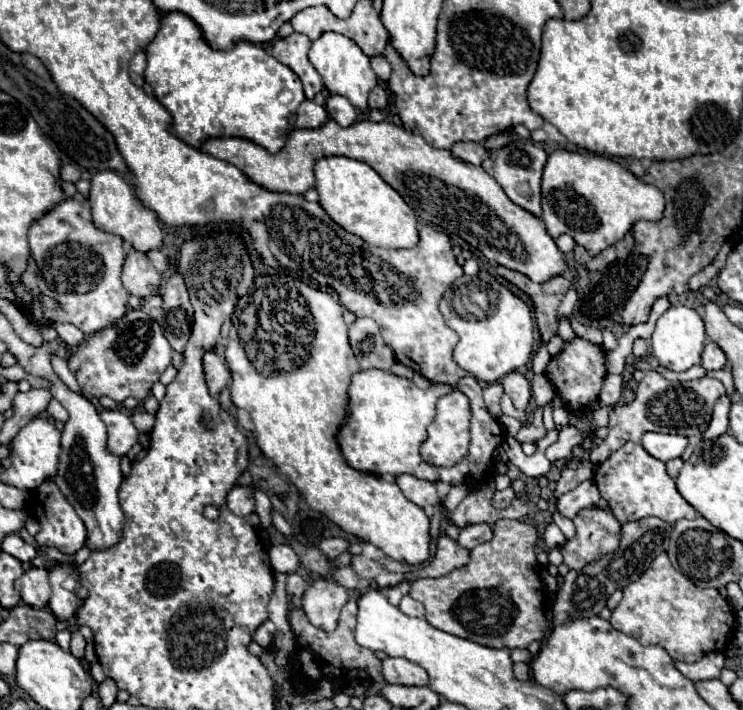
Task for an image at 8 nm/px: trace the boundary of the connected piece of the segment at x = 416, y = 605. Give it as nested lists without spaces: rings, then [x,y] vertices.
[[[404,594],[404,598],[402,598],[402,602],[400,602],[398,608],[400,608],[404,614],[408,614],[408,616],[418,616],[418,618],[424,616],[424,606],[422,606],[420,602],[416,602],[414,598],[410,598],[408,594]]]

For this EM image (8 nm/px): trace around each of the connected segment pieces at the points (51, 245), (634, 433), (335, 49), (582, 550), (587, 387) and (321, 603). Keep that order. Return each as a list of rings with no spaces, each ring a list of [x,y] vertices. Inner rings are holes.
[[[66,198],[56,204],[46,216],[30,226],[30,248],[32,262],[28,264],[22,282],[36,296],[30,304],[24,304],[24,314],[36,324],[70,322],[78,326],[84,334],[94,334],[102,328],[112,326],[120,320],[128,308],[128,290],[120,282],[124,252],[122,238],[116,234],[106,234],[92,224],[90,202]],[[38,296],[52,296],[62,308],[52,312],[42,308]]]
[[[646,372],[644,380],[638,384],[636,398],[632,404],[616,406],[612,410],[612,418],[608,424],[608,436],[604,442],[590,450],[590,462],[600,464],[604,462],[614,450],[618,450],[628,440],[640,442],[642,434],[646,432],[664,432],[664,434],[680,434],[686,438],[698,438],[708,428],[708,422],[712,418],[714,402],[724,396],[724,386],[720,380],[704,376],[690,382],[668,382],[656,372]]]
[[[324,32],[318,40],[312,42],[310,54],[308,54],[312,66],[318,70],[324,86],[330,94],[340,94],[350,100],[350,104],[358,110],[366,110],[368,92],[378,84],[378,78],[374,70],[370,68],[370,58],[346,36],[336,32]]]
[[[584,508],[572,522],[576,526],[576,536],[560,548],[564,564],[570,570],[582,570],[588,562],[600,560],[616,550],[622,526],[610,510]]]
[[[580,336],[564,342],[562,350],[556,356],[552,356],[552,360],[548,362],[548,368],[546,368],[544,374],[550,380],[556,396],[562,400],[562,404],[566,406],[568,412],[576,414],[576,412],[588,410],[590,404],[594,404],[598,400],[604,378],[608,374],[604,362],[606,362],[604,348],[600,344],[584,340]]]
[[[318,578],[302,596],[302,608],[308,620],[324,632],[332,632],[336,628],[340,610],[346,602],[348,590],[332,578]]]

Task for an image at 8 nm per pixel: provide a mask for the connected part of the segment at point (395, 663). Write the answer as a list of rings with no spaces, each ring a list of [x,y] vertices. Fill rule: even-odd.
[[[386,658],[382,668],[384,680],[388,684],[404,684],[404,686],[428,686],[428,674],[414,662],[404,658]]]

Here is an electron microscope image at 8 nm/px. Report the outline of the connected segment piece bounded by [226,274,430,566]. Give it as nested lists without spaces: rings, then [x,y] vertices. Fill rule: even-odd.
[[[286,274],[258,276],[248,294],[238,302],[232,322],[234,326],[230,330],[230,342],[226,348],[226,362],[232,372],[232,402],[250,412],[262,454],[290,478],[312,510],[324,514],[346,534],[378,546],[386,556],[402,564],[416,566],[426,562],[430,556],[430,520],[424,510],[404,498],[394,482],[350,468],[340,452],[338,430],[348,416],[348,386],[352,374],[356,374],[360,368],[348,344],[348,326],[342,320],[342,306],[338,304],[336,296],[310,288]],[[240,316],[248,316],[248,320],[250,316],[264,316],[266,324],[262,334],[258,334],[258,324],[246,326],[240,322]],[[242,334],[252,334],[254,342],[246,346],[240,338]]]

